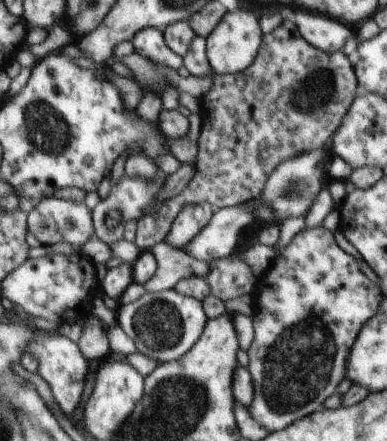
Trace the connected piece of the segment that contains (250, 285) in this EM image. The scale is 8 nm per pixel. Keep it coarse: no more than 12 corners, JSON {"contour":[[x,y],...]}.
{"contour":[[239,257],[217,259],[205,277],[223,302],[251,295],[253,269]]}

